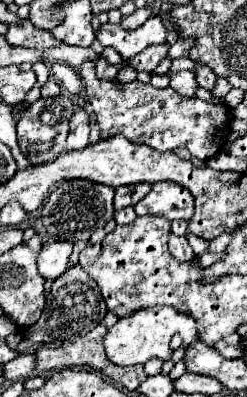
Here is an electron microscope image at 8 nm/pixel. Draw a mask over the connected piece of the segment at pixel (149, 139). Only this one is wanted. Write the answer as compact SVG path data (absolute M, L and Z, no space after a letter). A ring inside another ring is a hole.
M83 61L79 77L85 81L85 93L101 129L101 139L123 135L133 143L143 143L159 151L185 147L193 157L205 161L223 149L229 129L229 107L225 103L203 101L197 97L181 97L175 89L155 89L151 83L131 81L119 83L95 77L95 63Z

